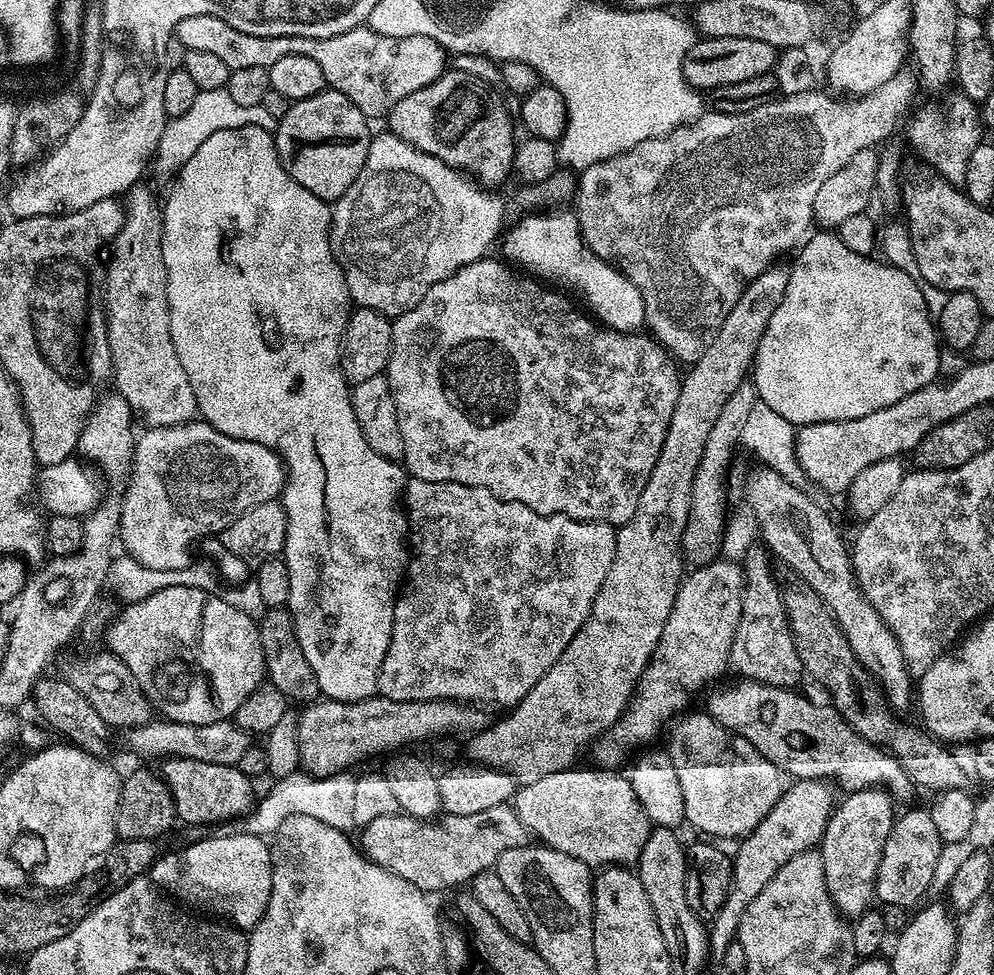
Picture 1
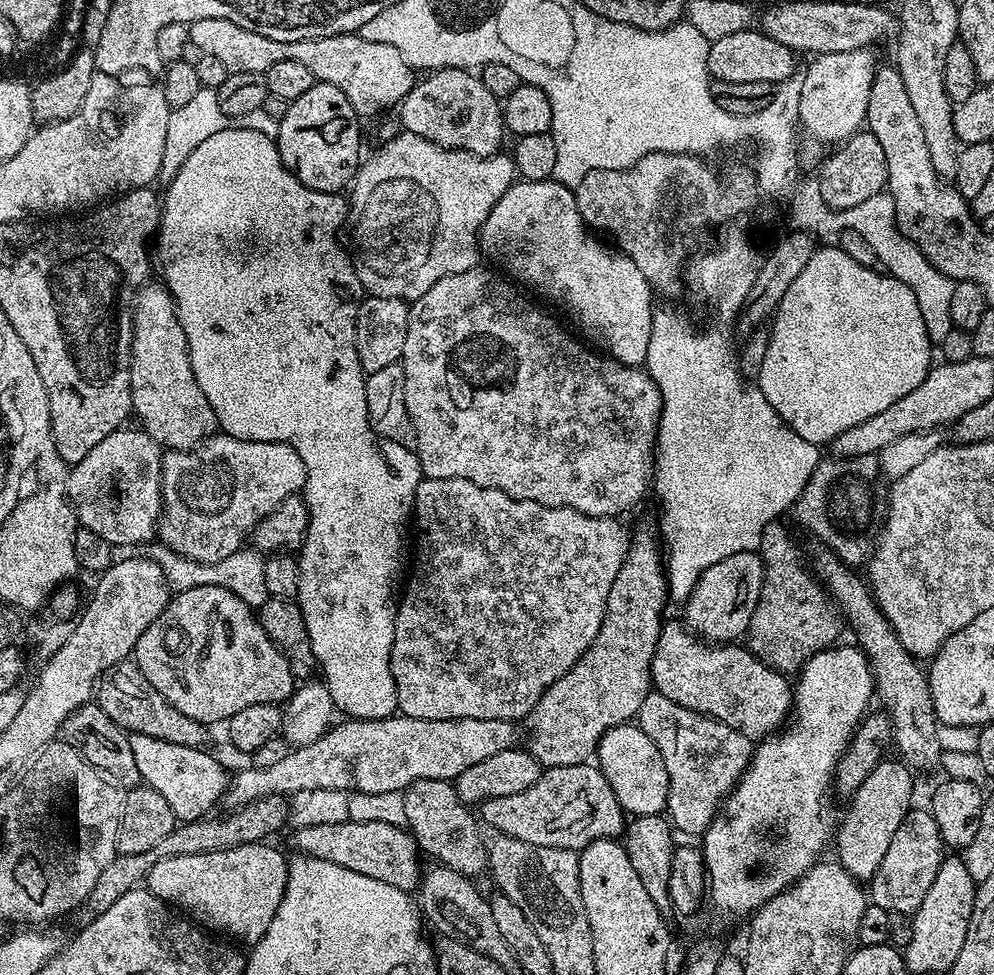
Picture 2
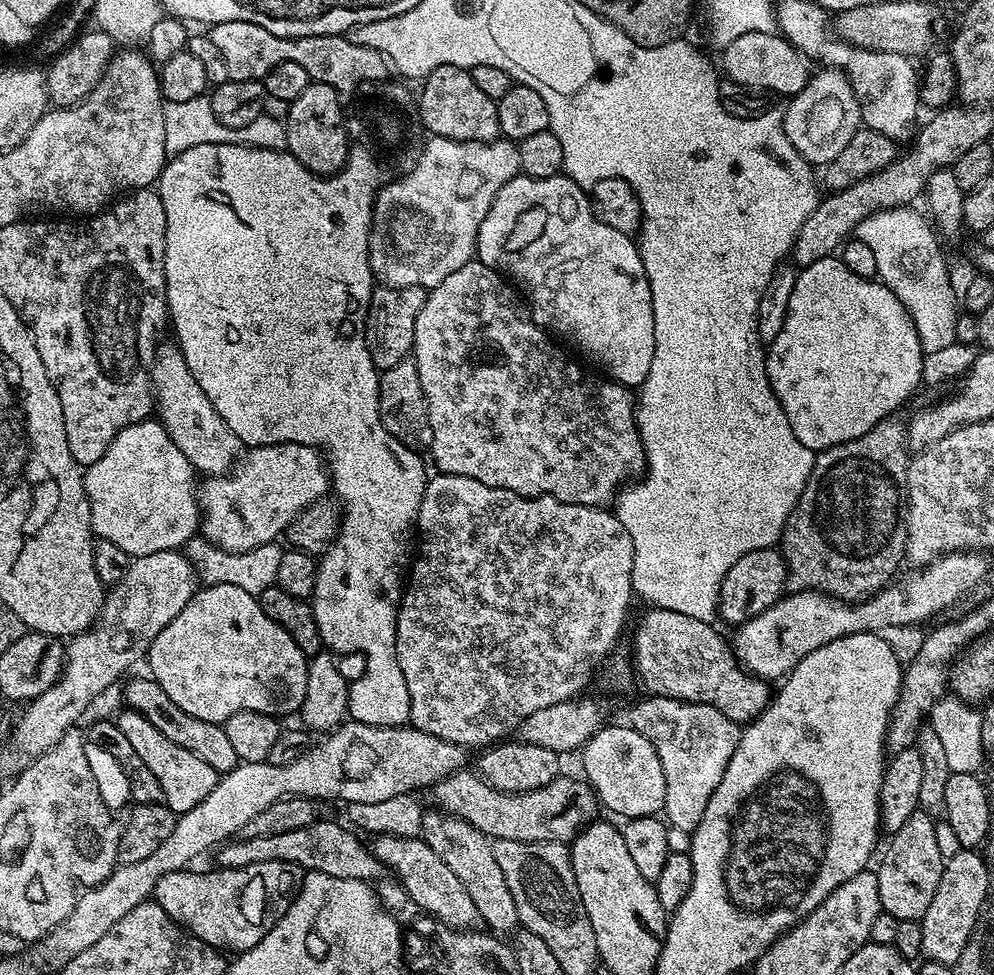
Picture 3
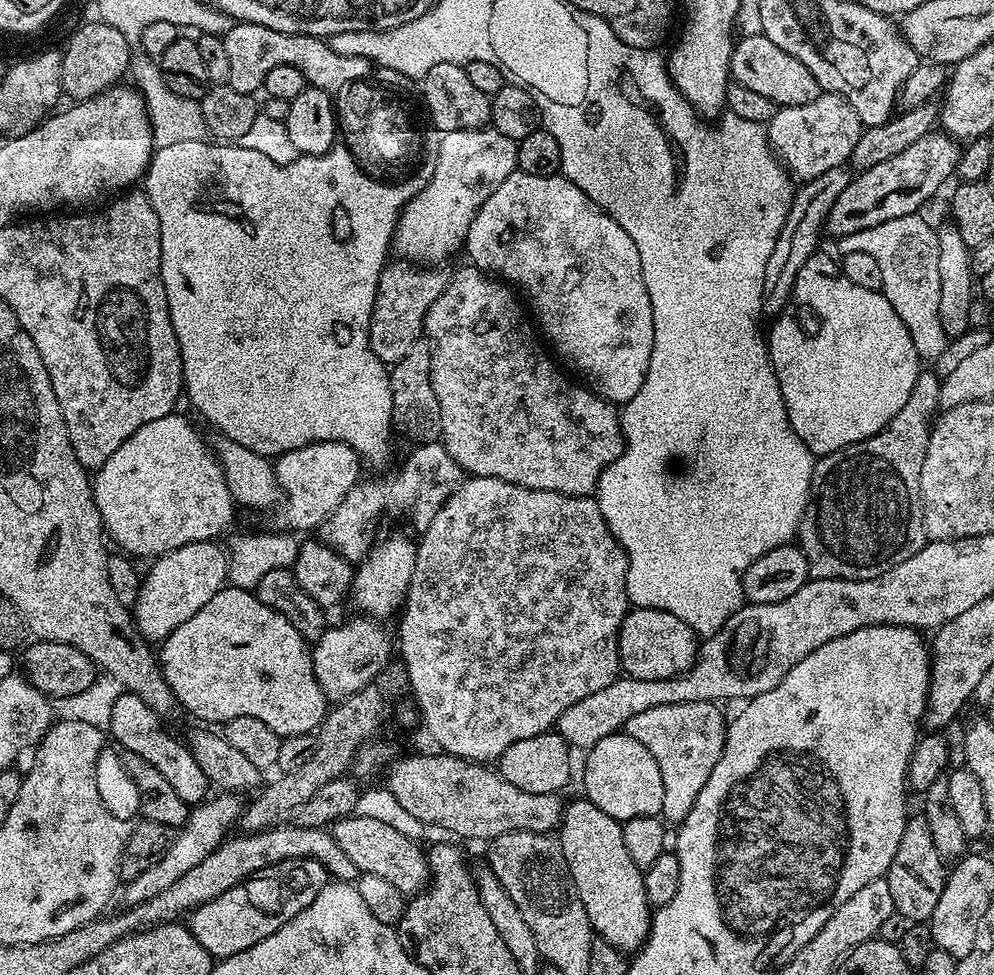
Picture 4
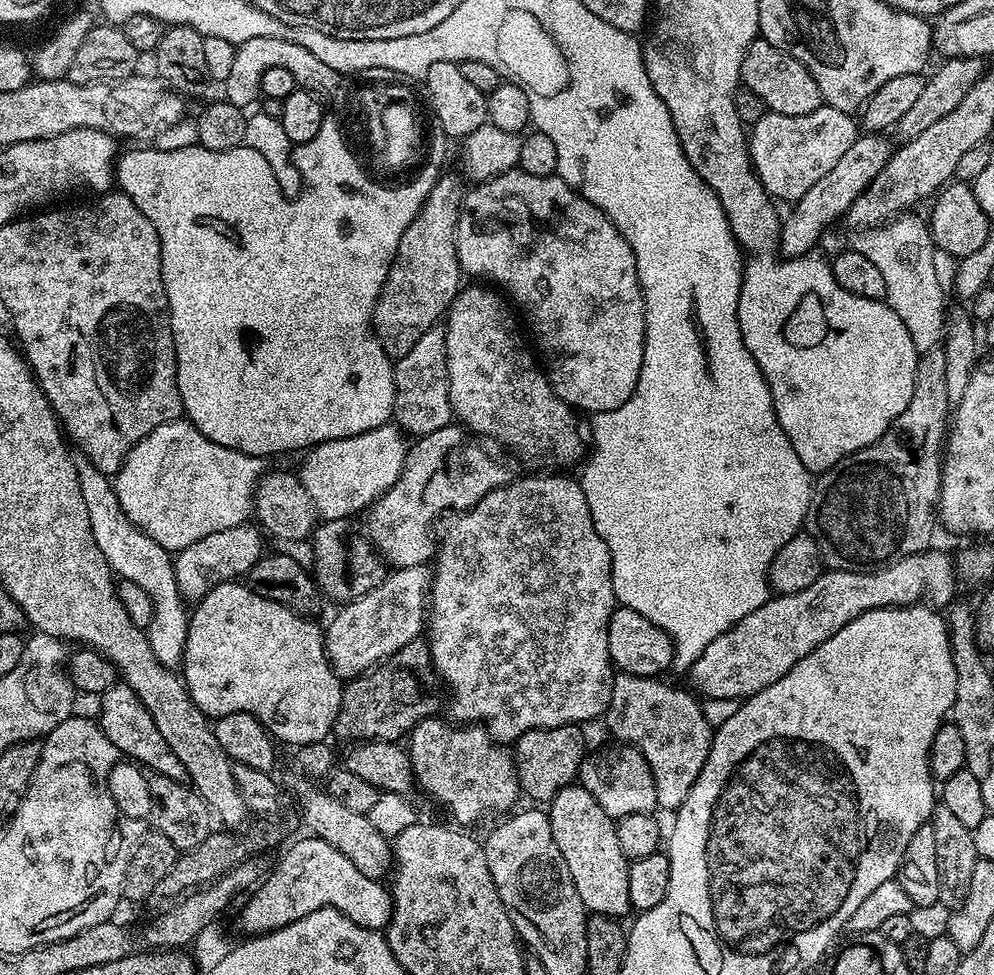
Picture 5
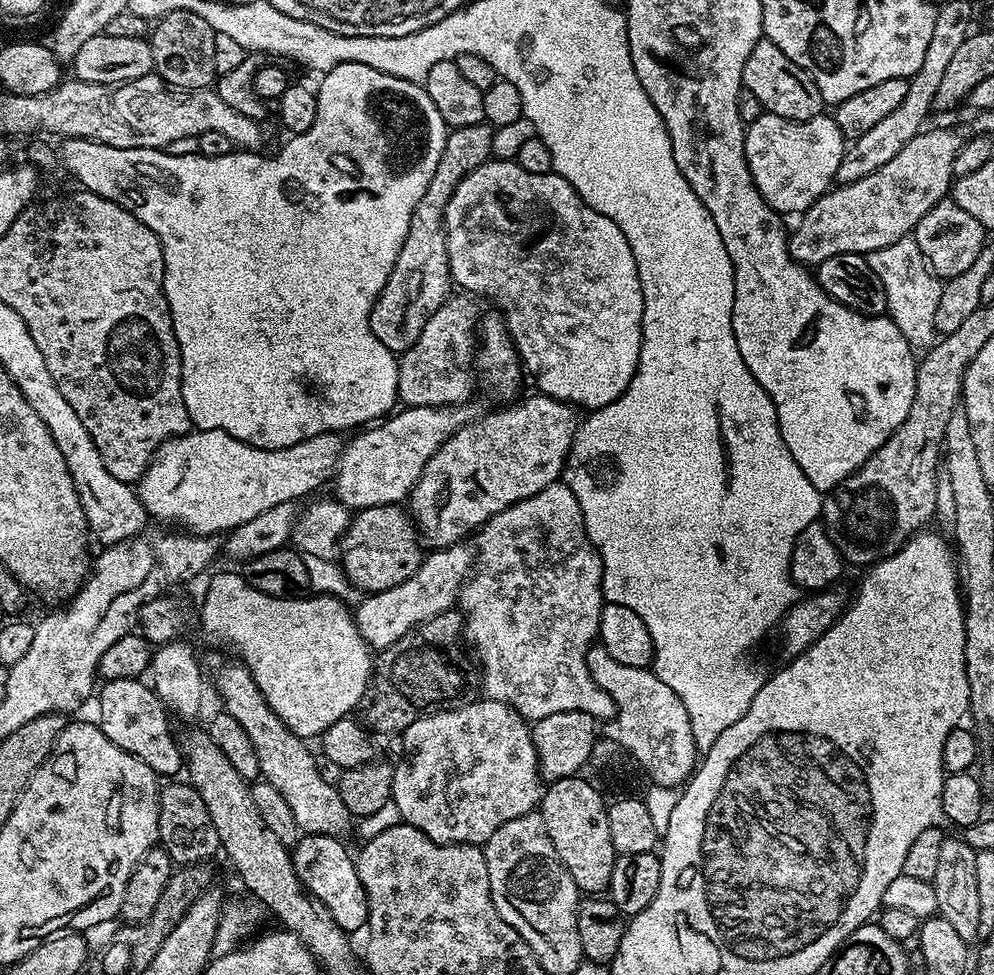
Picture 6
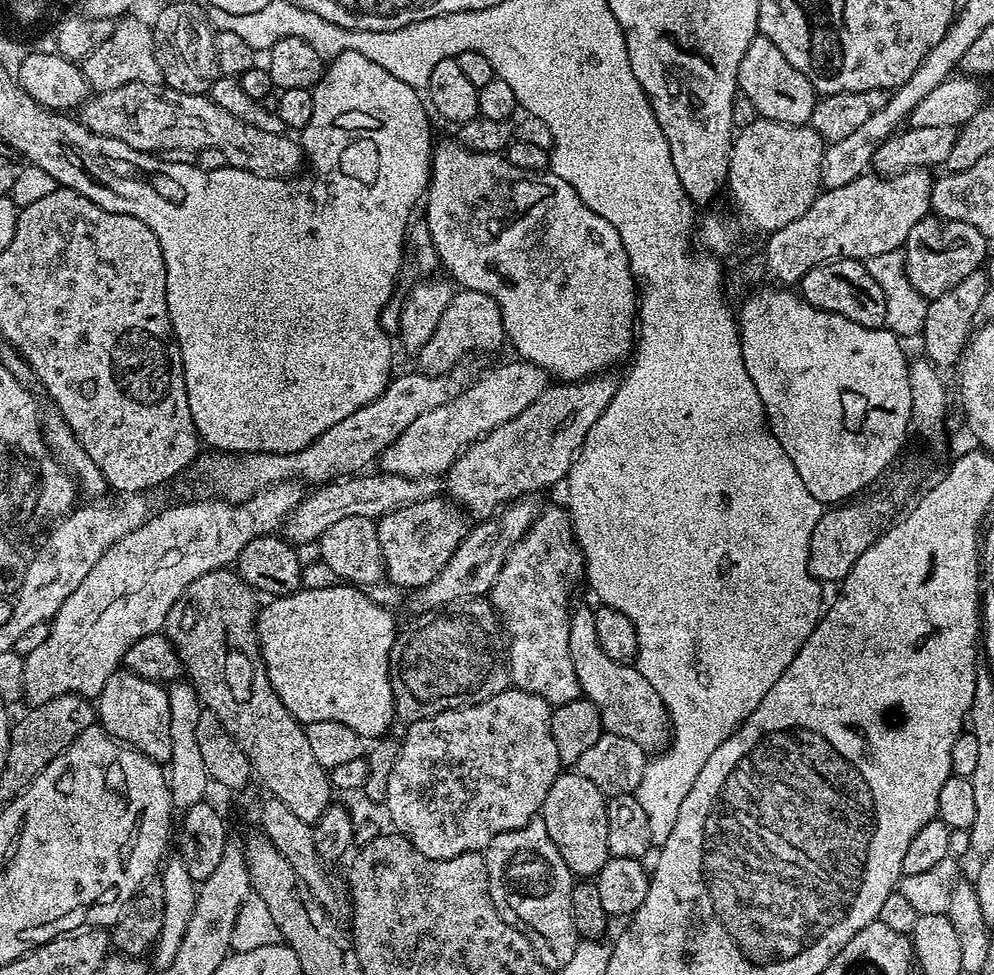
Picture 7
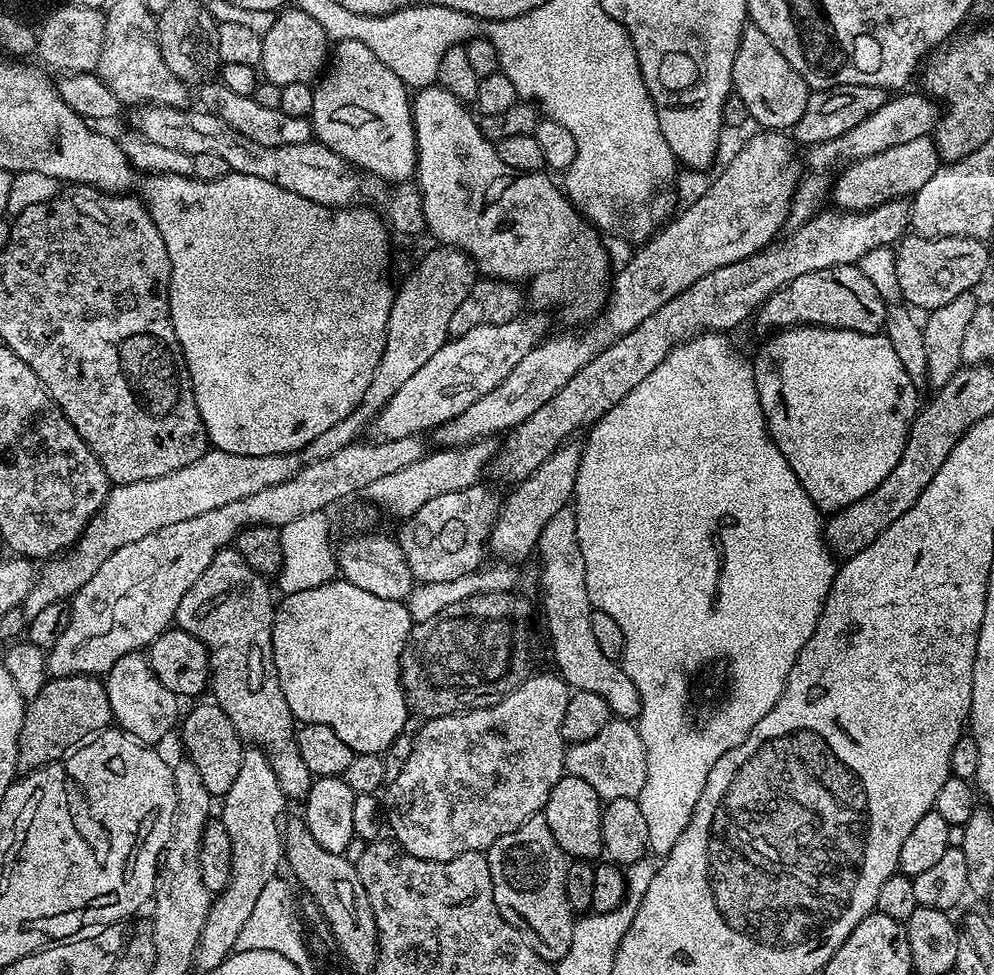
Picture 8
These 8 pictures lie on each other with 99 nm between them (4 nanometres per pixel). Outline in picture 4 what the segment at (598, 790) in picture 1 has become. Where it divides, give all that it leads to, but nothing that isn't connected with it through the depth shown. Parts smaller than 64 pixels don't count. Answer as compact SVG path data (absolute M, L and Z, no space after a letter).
M436 754L440 756L404 756L393 759L386 769L386 787L394 794L399 805L414 814L429 829L441 828L444 832L453 832L461 841L484 840L491 842L502 834L511 832L547 832L555 833L564 817L565 801L557 793L526 794L526 790L518 790L518 786L510 786L500 776L499 771L492 772L487 763L475 760L463 760L457 756Z

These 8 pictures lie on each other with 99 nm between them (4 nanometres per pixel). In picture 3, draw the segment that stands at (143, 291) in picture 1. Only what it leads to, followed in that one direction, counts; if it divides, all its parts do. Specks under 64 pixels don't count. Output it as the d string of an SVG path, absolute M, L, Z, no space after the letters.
M161 343L156 349L156 360L152 363L152 395L155 415L197 473L209 477L225 476L232 471L242 456L238 434L226 426L222 414L218 414L210 398L202 394L194 374L190 374L186 366L186 358L175 343Z

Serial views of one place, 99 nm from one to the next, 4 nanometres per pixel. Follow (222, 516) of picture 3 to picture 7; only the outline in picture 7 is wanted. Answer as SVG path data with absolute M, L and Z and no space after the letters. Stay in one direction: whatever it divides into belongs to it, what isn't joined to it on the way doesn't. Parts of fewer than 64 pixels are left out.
M512 358L509 364L500 364L481 380L474 381L450 402L434 406L434 410L426 410L426 414L414 418L414 422L410 422L400 437L378 457L379 467L391 475L402 475L407 479L439 477L439 472L440 475L447 473L475 440L481 440L490 434L490 430L510 422L510 418L518 418L518 414L522 414L522 410L533 404L548 387L550 377L544 369L528 360Z

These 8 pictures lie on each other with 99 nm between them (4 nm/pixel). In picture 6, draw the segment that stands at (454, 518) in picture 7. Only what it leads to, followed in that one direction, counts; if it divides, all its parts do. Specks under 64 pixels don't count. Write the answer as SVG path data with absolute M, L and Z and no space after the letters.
M383 504L359 509L349 519L348 529L345 530L344 539L340 542L338 563L346 574L346 578L350 578L350 582L354 582L354 586L358 586L361 593L371 594L390 590L390 586L398 586L406 582L406 578L414 575L418 566L423 564L425 555L422 537L411 515L400 504Z

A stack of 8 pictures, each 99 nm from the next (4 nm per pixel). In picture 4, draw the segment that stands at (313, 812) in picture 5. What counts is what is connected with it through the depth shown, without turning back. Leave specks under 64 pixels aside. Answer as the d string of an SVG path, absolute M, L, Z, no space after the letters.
M348 815L339 819L330 828L334 842L342 849L342 854L354 862L357 873L377 876L385 880L396 892L401 892L404 898L411 898L417 892L423 892L428 886L430 873L425 849L399 830L394 830L389 823L381 819Z

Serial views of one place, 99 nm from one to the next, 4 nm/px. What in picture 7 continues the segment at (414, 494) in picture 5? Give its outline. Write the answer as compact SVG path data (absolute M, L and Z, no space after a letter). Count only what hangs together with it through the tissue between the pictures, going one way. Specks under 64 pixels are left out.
M612 374L553 383L533 404L526 406L518 418L510 418L510 422L490 430L481 440L475 440L446 473L452 487L451 499L469 517L487 518L513 500L531 497L536 494L532 492L540 492L559 480L561 483L582 442L586 442L590 426L598 422L602 410L606 410L610 398L614 398L618 380L608 375Z

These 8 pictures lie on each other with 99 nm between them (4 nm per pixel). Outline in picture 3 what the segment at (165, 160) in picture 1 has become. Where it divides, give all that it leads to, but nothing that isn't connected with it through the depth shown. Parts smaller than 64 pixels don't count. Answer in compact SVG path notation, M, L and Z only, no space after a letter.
M205 95L192 98L190 102L166 102L163 110L163 125L166 133L166 150L170 156L200 145L234 144L285 151L288 144L285 123L266 114L254 118L254 122L250 122L247 126L236 128L223 126L214 115L211 99Z

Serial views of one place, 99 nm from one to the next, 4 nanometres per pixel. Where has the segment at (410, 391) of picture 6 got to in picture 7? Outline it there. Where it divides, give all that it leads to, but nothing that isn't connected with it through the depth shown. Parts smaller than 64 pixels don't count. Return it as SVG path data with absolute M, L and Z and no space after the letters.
M469 288L457 291L450 306L442 310L430 342L426 342L418 353L419 367L429 374L448 374L452 367L467 354L471 348L480 352L492 352L495 348L505 347L506 337L502 326L502 310L490 294L478 294L478 290Z

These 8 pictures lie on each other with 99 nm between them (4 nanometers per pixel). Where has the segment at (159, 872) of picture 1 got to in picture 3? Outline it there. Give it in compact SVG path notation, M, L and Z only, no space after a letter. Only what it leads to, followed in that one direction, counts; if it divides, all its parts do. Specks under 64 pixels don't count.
M281 860L213 869L192 872L193 869L187 868L163 875L152 898L176 924L200 941L226 952L234 950L238 954L256 946L281 920L303 880L303 871L296 864Z

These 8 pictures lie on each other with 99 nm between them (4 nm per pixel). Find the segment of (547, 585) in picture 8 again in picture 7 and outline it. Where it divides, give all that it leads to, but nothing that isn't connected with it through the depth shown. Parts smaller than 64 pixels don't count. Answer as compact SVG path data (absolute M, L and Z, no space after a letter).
M573 607L570 612L570 662L574 662L574 674L578 674L581 693L600 708L600 717L604 723L605 732L613 732L622 738L630 738L630 742L638 742L645 753L656 754L669 747L670 744L670 721L668 711L658 698L658 690L642 678L642 674L631 663L619 664L598 646L598 634L594 634L594 611L589 608Z

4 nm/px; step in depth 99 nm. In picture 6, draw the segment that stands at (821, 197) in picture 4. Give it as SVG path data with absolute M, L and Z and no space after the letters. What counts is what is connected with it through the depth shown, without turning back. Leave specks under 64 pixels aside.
M930 54L928 60L923 60L922 66L909 79L905 101L889 117L882 118L873 129L868 130L862 138L853 141L845 149L836 175L836 180L840 184L849 184L857 181L858 178L864 178L867 174L874 173L879 167L890 162L890 159L906 146L906 143L920 134L928 112L931 113L933 96L937 93L939 83L942 82L942 75L940 62L936 62L934 56Z

